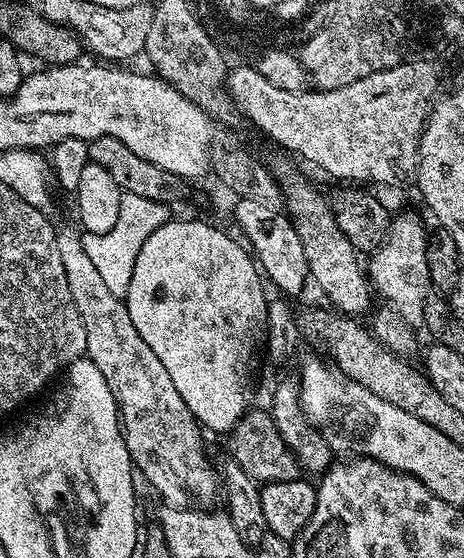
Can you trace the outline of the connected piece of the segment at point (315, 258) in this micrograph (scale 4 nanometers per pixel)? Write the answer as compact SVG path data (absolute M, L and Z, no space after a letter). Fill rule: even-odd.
M284 162L280 166L280 170L278 181L280 189L283 191L283 205L296 223L296 231L302 240L302 248L306 252L308 273L314 282L316 278L317 288L333 302L329 303L345 316L361 316L360 314L366 313L368 309L371 311L374 294L366 277L361 255L350 244L350 240L346 240L346 236L342 236L342 232L336 227L331 201L327 197L324 199L310 183L295 178L296 166L294 163Z

